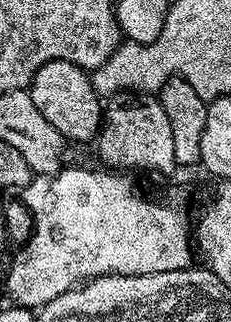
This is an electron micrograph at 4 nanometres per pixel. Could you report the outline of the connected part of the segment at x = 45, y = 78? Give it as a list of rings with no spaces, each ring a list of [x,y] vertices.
[[[43,63],[43,67],[35,71],[33,82],[27,88],[31,95],[31,103],[39,107],[43,119],[47,119],[47,123],[51,123],[51,127],[55,127],[55,131],[59,131],[66,142],[92,142],[100,134],[103,124],[102,98],[93,85],[92,76],[75,63]]]

